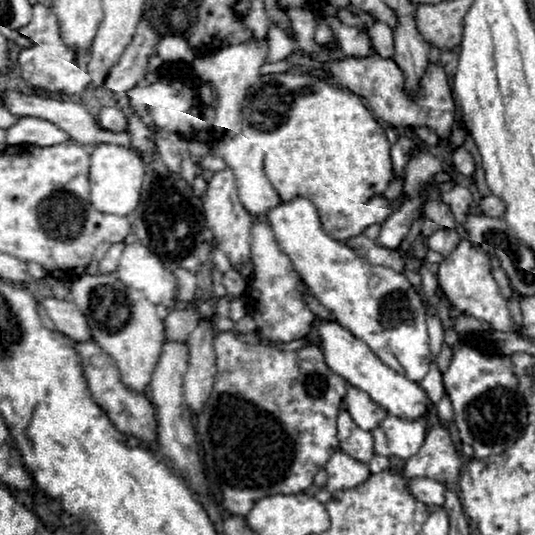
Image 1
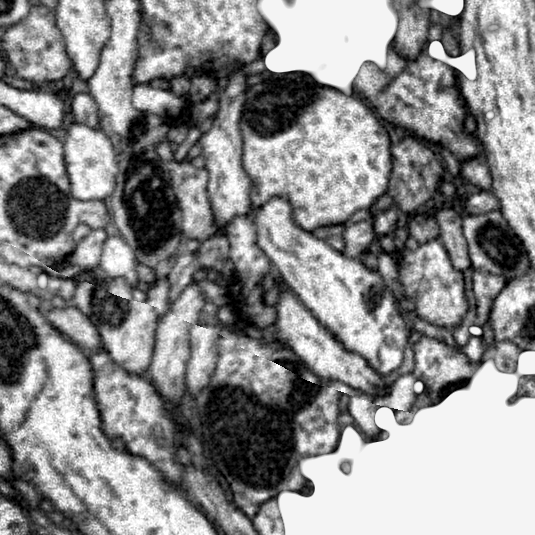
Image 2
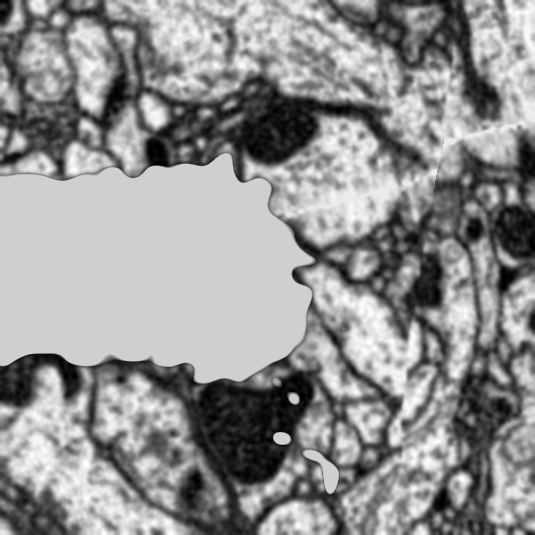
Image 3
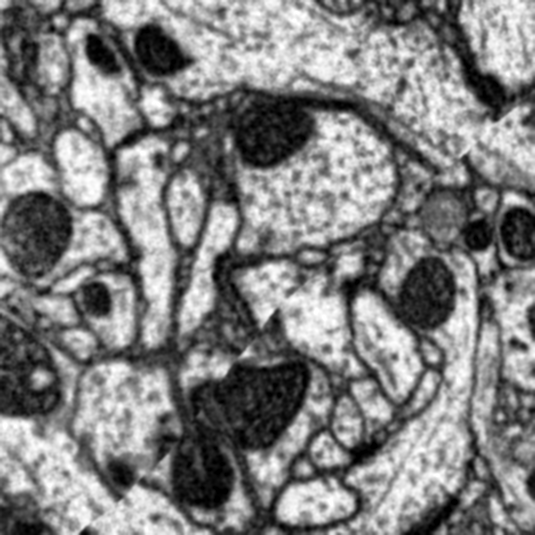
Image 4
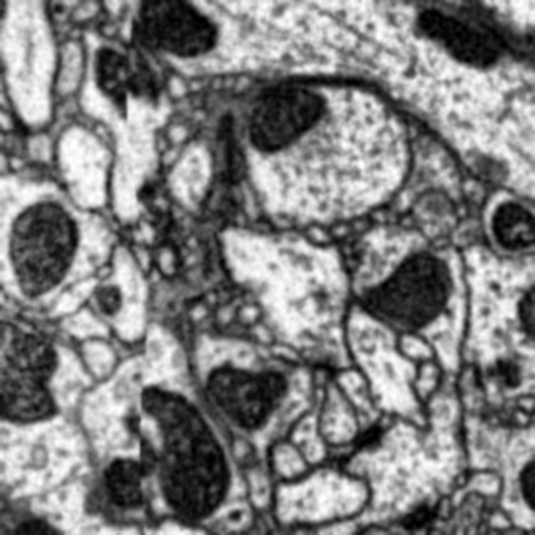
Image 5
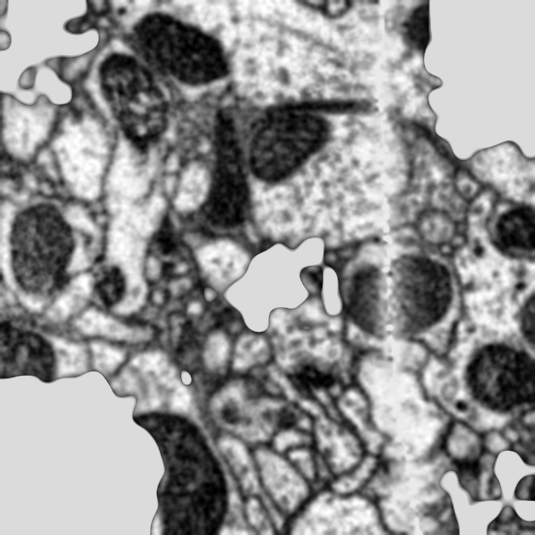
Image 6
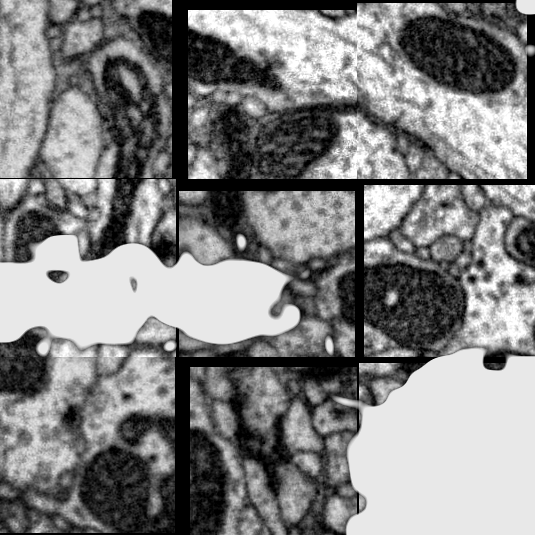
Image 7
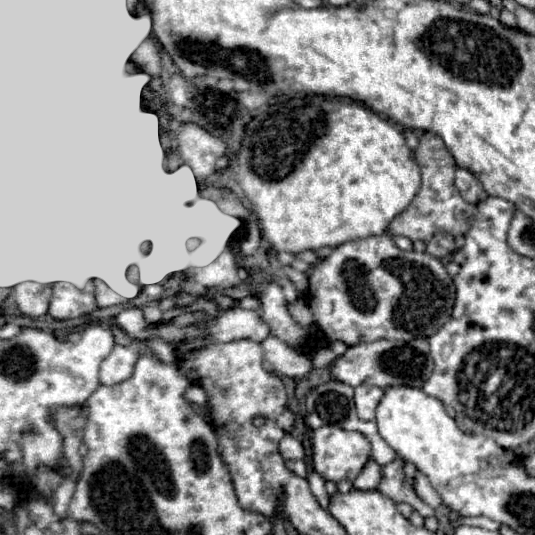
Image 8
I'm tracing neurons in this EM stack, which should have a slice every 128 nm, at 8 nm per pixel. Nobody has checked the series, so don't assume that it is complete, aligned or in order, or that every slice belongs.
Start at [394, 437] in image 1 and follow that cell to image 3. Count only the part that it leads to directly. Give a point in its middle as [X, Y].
[412, 394]

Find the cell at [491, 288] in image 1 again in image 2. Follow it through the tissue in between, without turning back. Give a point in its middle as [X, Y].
[432, 289]

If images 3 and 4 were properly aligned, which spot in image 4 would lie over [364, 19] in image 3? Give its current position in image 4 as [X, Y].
[361, 13]

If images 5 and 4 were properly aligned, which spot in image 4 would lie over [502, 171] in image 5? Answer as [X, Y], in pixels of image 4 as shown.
[512, 177]

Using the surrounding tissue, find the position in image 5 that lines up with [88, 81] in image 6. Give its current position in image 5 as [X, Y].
[88, 87]

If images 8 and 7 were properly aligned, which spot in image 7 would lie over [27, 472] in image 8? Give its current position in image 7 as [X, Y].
[23, 469]

